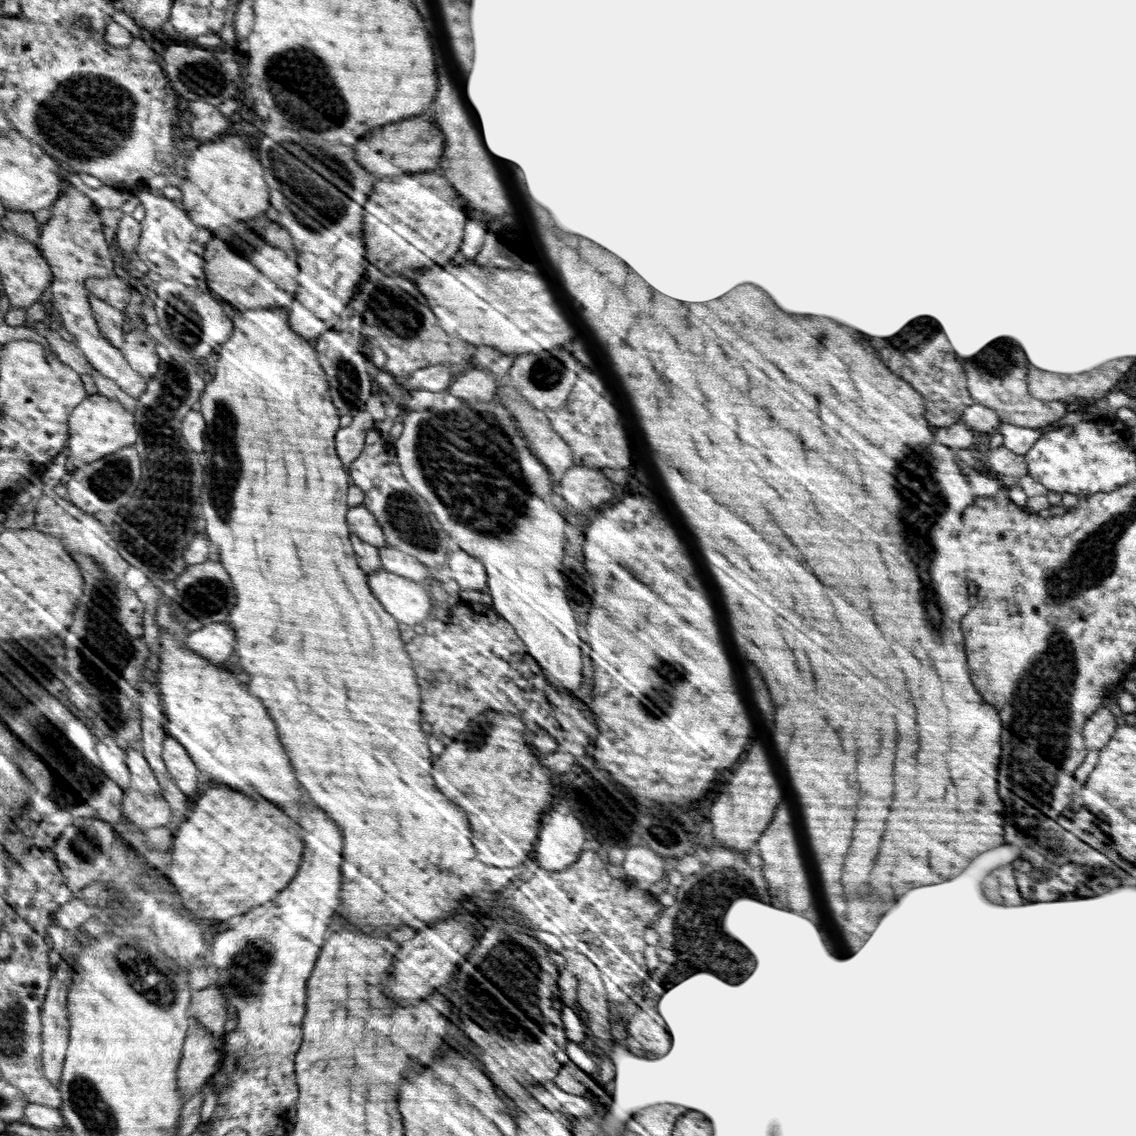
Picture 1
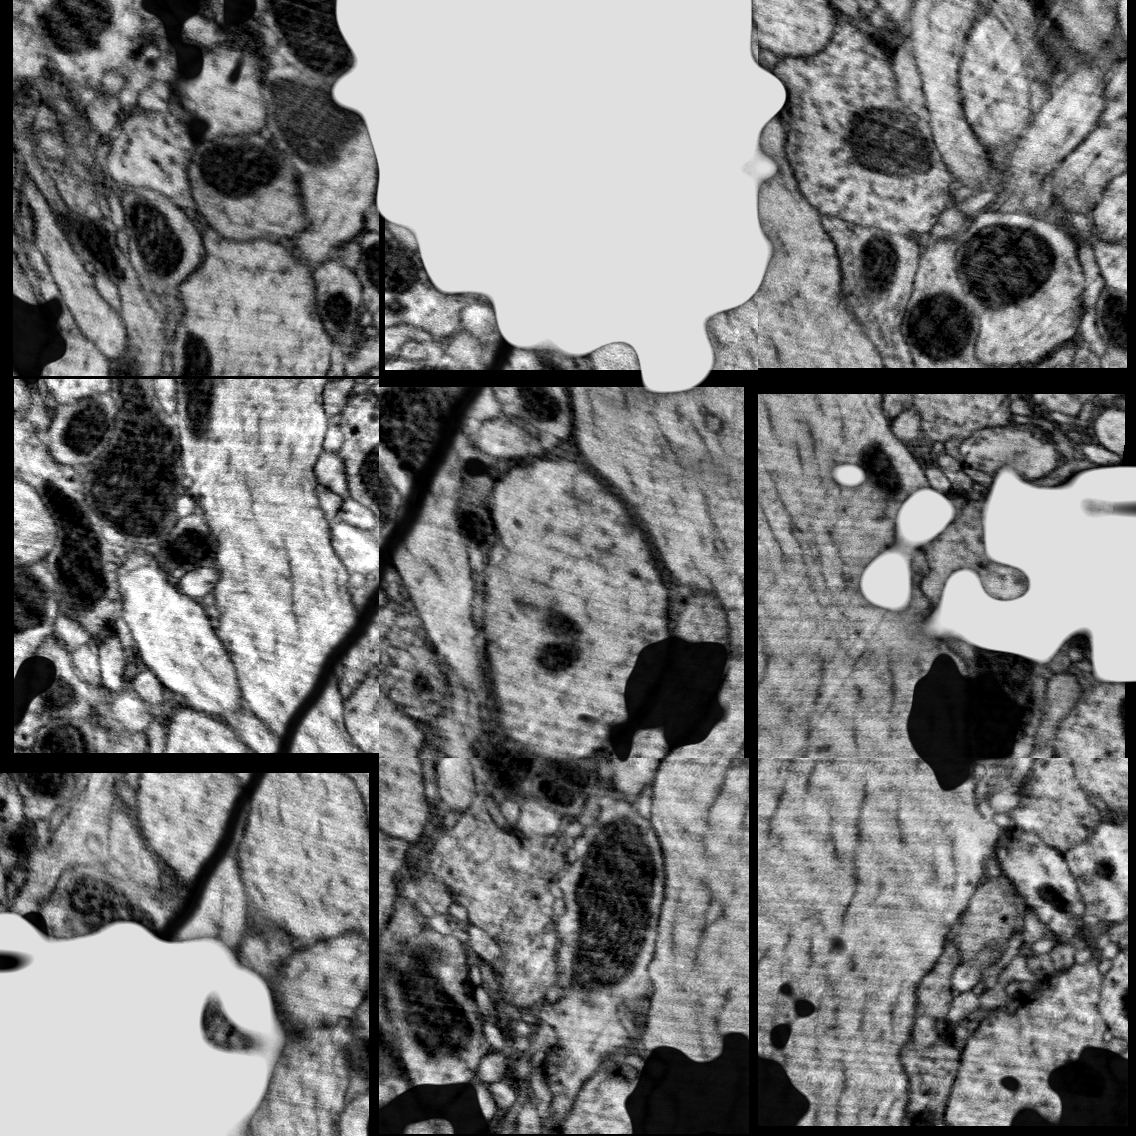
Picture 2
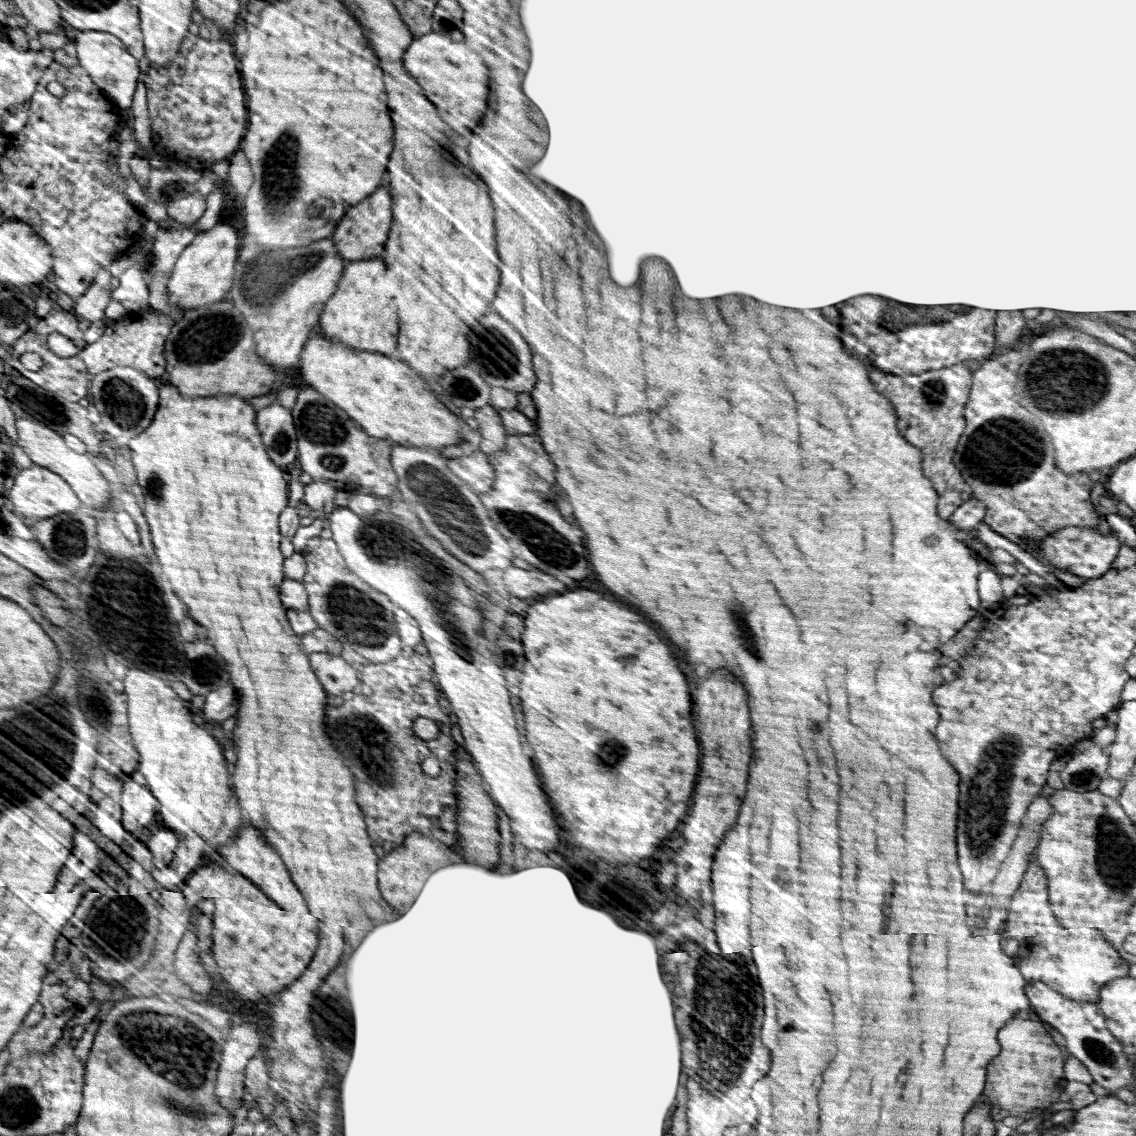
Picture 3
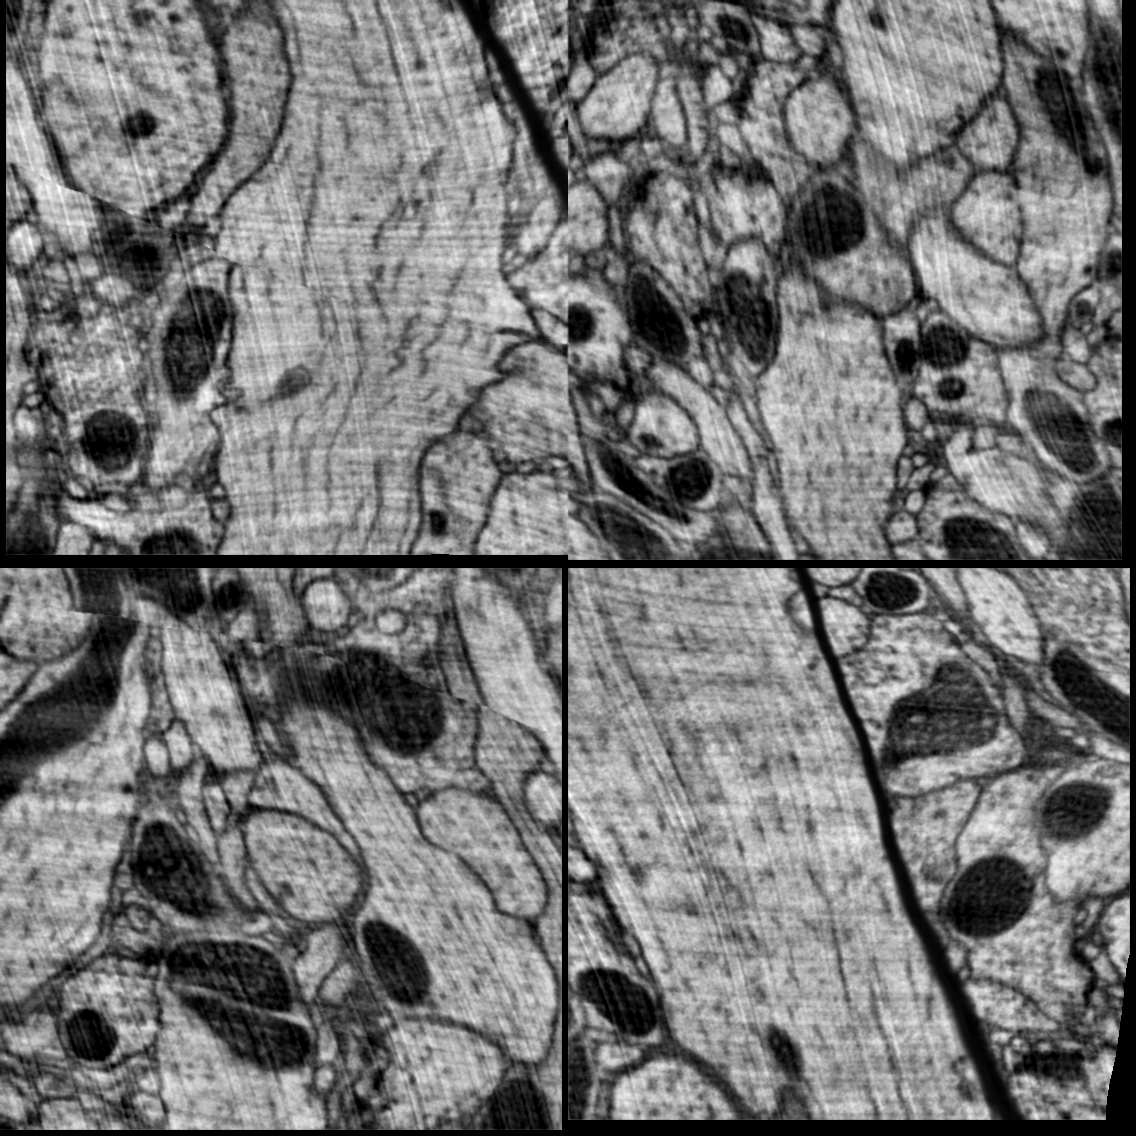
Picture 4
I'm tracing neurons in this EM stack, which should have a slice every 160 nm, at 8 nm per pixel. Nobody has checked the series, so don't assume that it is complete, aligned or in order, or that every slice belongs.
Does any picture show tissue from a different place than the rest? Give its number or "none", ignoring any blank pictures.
none

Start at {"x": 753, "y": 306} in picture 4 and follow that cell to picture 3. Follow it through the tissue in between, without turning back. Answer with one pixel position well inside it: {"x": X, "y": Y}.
{"x": 127, "y": 400}

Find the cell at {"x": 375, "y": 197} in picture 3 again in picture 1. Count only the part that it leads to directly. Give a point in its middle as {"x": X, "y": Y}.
{"x": 412, "y": 146}

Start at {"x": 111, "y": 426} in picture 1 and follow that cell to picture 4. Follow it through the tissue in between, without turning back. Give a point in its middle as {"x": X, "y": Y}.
{"x": 663, "y": 428}

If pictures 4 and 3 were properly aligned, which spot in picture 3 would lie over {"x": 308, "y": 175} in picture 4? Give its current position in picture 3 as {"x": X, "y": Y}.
{"x": 781, "y": 806}

